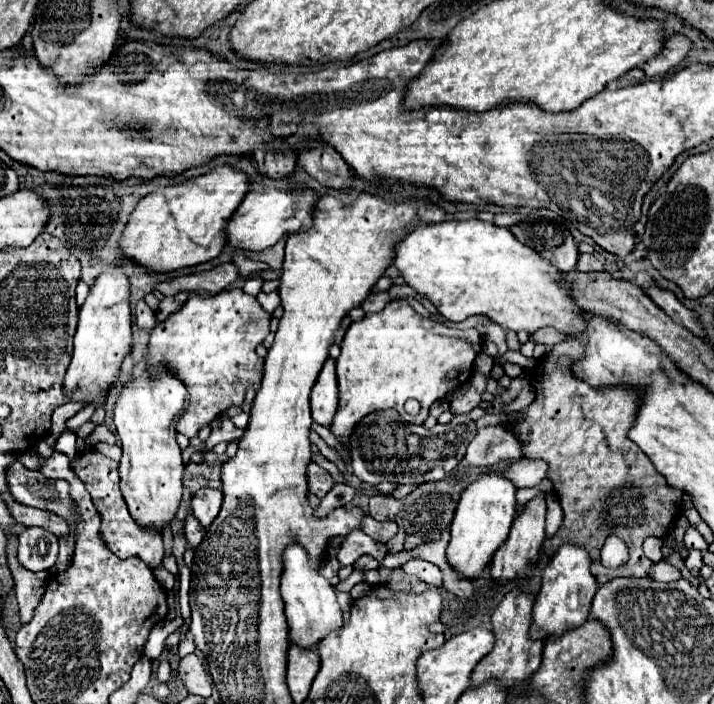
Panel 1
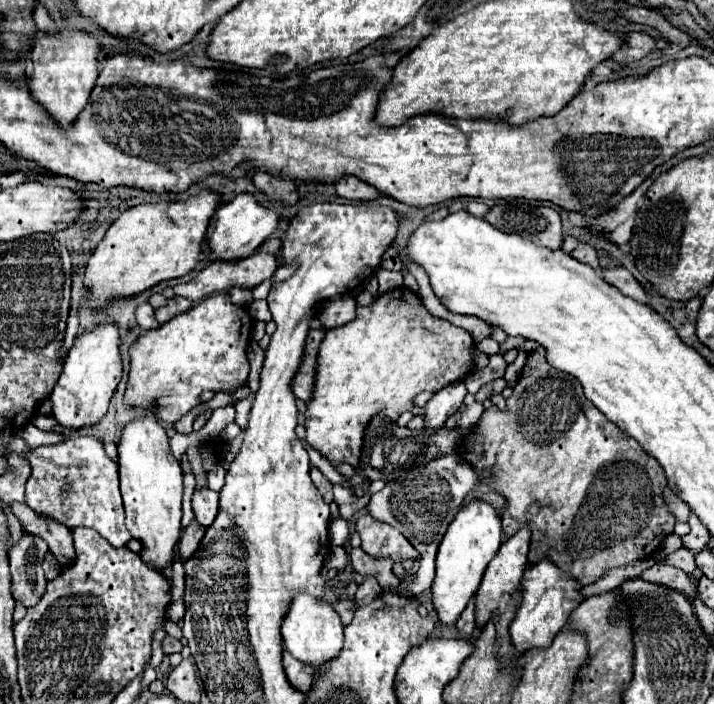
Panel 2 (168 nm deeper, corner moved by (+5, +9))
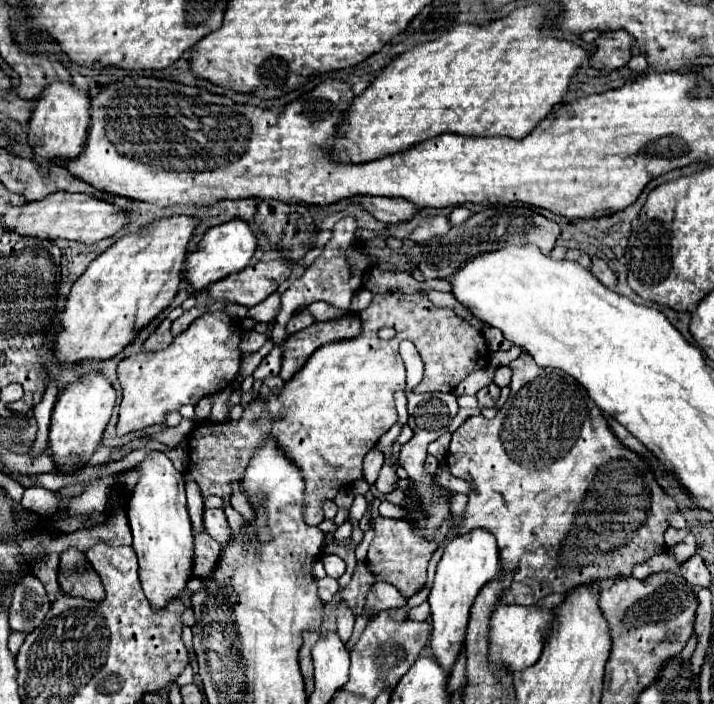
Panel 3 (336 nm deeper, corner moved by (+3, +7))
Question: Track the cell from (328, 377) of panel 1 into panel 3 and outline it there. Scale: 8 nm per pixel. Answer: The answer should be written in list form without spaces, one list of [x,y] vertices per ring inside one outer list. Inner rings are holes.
[[[358,314],[340,316],[328,322],[314,322],[312,326],[292,334],[282,344],[282,368],[280,378],[290,380],[312,356],[314,350],[318,350],[324,344],[336,342],[336,340],[350,340],[362,332],[362,322]]]

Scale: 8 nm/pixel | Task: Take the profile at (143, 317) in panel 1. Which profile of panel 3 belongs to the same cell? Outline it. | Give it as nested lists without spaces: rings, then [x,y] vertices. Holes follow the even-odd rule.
[[[166,318],[154,332],[152,332],[152,336],[144,342],[144,350],[148,350],[148,352],[158,352],[158,350],[162,350],[164,346],[170,346],[170,340],[174,340],[174,336],[172,336],[172,332],[170,332],[170,320]]]

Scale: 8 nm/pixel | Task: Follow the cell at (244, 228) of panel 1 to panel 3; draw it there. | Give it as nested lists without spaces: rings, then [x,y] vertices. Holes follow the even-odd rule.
[[[230,220],[226,224],[210,228],[202,236],[202,240],[198,244],[198,250],[190,252],[186,256],[186,262],[182,266],[182,278],[188,282],[192,292],[198,294],[206,286],[222,280],[222,278],[226,278],[230,274],[242,272],[250,264],[254,252],[256,252],[256,236],[252,234],[250,226],[244,220]]]

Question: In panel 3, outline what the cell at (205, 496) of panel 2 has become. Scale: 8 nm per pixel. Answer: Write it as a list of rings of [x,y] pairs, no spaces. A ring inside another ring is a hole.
[[[204,510],[204,528],[222,546],[226,546],[226,542],[230,540],[232,532],[224,516],[224,510]]]

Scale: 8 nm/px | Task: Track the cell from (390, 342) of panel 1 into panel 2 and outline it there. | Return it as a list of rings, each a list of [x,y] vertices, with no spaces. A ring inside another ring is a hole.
[[[398,288],[394,292],[386,292],[378,296],[370,306],[356,308],[356,318],[326,330],[326,336],[318,350],[318,370],[316,370],[316,386],[314,396],[306,404],[306,440],[324,454],[332,464],[334,462],[346,462],[354,468],[360,460],[360,446],[362,436],[368,420],[378,412],[386,408],[386,416],[390,420],[398,420],[398,416],[406,410],[414,410],[414,398],[428,390],[436,392],[444,384],[456,382],[466,378],[466,374],[474,368],[472,364],[472,350],[474,340],[472,336],[456,328],[448,322],[444,322],[442,334],[440,334],[440,318],[434,318],[426,312],[426,308],[420,304],[418,296],[408,292],[406,288]]]

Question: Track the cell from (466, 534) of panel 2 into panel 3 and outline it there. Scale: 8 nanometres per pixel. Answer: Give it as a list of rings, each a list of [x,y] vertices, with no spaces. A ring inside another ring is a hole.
[[[472,530],[470,534],[456,536],[452,542],[446,544],[444,554],[436,568],[434,586],[430,590],[430,608],[432,608],[432,634],[430,634],[430,648],[434,658],[446,666],[446,670],[452,672],[452,666],[464,646],[464,634],[468,626],[470,608],[474,604],[474,598],[478,596],[478,590],[490,578],[498,578],[500,574],[500,558],[498,558],[498,546],[496,538],[486,530]]]

